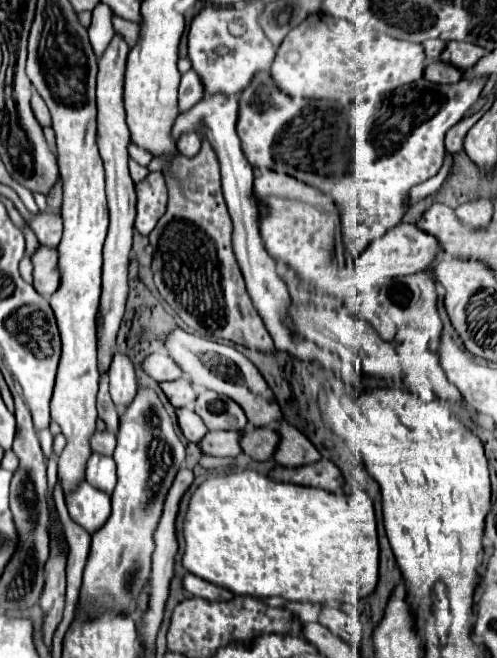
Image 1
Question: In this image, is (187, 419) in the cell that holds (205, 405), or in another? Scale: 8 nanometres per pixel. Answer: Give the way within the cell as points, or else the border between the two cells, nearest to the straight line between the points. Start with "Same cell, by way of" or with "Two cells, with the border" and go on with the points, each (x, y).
Two cells, with the border (193, 408), (193, 410), (200, 416), (200, 419), (202, 419), (203, 424), (206, 425), (206, 427), (209, 430)

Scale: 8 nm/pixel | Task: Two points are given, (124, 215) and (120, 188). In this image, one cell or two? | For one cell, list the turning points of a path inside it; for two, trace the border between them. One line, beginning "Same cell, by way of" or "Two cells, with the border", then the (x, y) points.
Same cell, by way of (122, 202)

